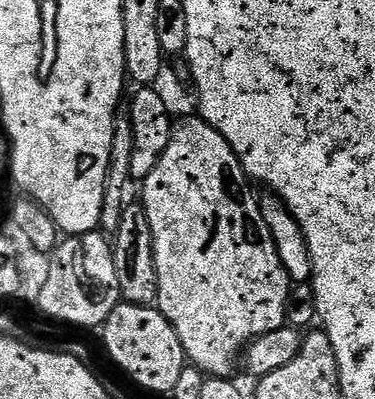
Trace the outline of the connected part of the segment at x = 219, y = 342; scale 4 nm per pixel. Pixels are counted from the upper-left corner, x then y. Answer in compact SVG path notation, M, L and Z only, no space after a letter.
M199 116L184 118L175 123L170 144L166 144L166 152L162 152L162 160L154 164L154 172L142 179L144 186L144 199L142 205L146 216L150 220L150 232L154 236L154 264L158 272L158 296L155 305L158 307L164 319L176 327L176 335L184 349L184 357L189 363L192 362L200 370L205 370L205 375L214 378L232 378L232 369L238 366L242 355L248 345L258 336L266 332L274 332L280 326L285 325L288 316L288 296L292 292L293 279L288 279L288 270L285 259L281 258L276 241L272 238L270 228L266 220L262 220L260 200L257 191L252 191L253 183L244 173L244 166L240 157L230 148L227 140L209 122Z

